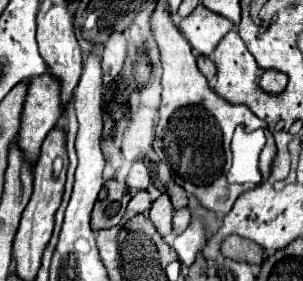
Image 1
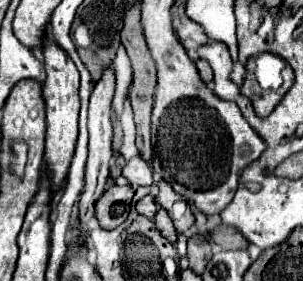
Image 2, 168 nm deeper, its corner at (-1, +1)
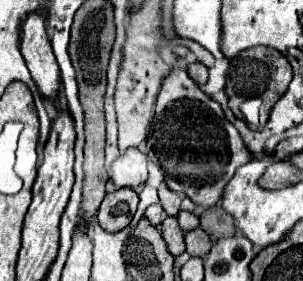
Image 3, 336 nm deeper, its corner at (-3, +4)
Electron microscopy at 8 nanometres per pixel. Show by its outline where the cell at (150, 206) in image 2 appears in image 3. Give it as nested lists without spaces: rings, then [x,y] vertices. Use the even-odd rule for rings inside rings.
[[[154,204],[154,206],[150,206],[150,208],[146,210],[146,218],[150,220],[150,224],[152,224],[152,226],[160,226],[160,224],[162,224],[162,220],[166,218],[166,212],[162,210],[162,206],[160,206],[160,204]]]

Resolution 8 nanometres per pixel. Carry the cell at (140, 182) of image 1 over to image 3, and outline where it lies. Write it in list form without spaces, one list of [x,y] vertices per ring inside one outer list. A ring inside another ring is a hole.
[[[128,148],[112,166],[110,166],[110,182],[114,188],[138,188],[148,178],[148,158],[138,148]]]

